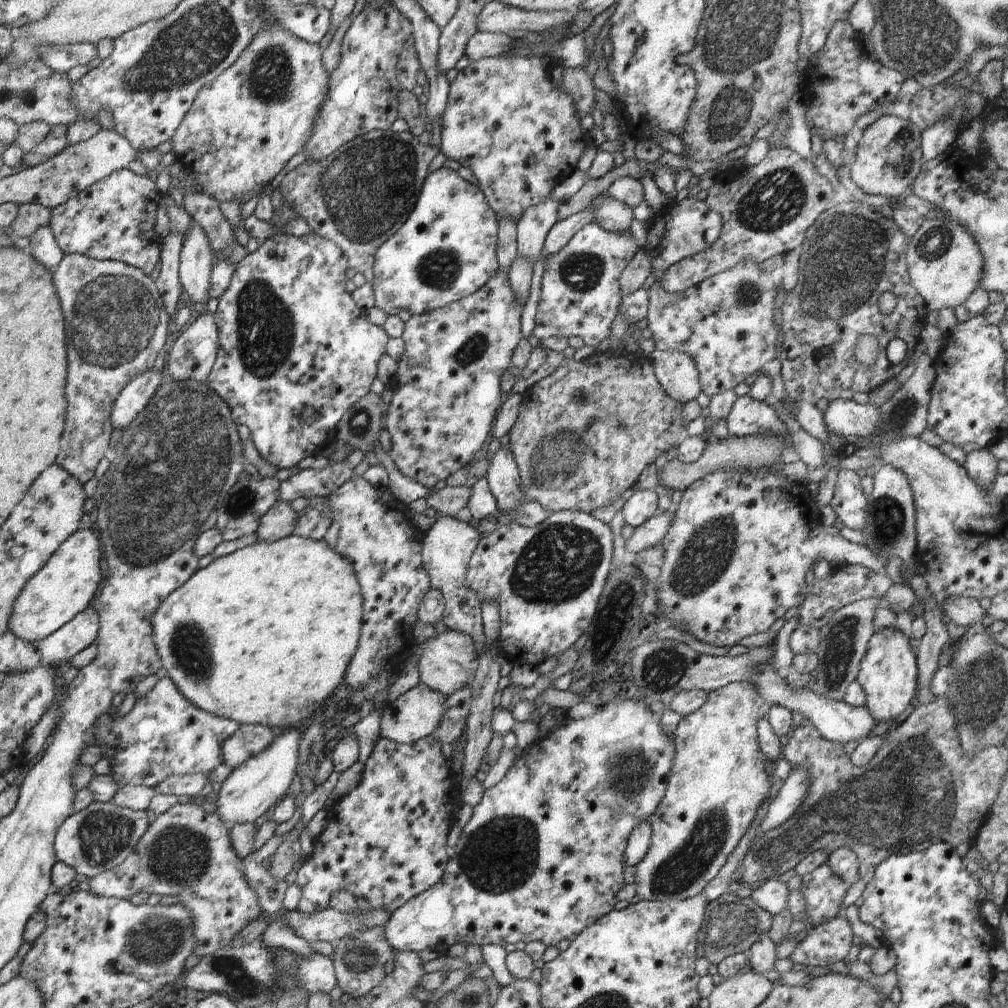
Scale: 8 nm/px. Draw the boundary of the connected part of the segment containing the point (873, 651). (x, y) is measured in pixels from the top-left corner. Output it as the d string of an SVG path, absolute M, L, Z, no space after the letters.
M894 628L877 629L868 642L867 652L860 661L857 682L866 694L865 707L876 723L900 716L914 696L917 696L918 668L908 638Z

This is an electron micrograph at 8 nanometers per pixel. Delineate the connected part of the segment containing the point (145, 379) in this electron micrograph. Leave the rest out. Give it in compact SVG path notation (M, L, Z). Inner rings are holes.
M150 369L140 376L136 376L132 382L123 388L114 402L110 412L110 424L112 430L118 429L124 432L134 422L134 418L144 410L154 394L160 387L163 378L163 371Z

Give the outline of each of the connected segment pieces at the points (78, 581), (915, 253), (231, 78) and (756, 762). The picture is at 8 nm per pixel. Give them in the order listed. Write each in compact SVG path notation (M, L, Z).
M88 528L78 529L67 538L50 560L34 575L12 604L8 629L26 642L42 640L78 616L94 598L104 575L98 537Z
M951 218L925 219L909 241L908 274L927 310L956 308L964 304L982 278L983 256L973 238Z
M262 12L262 20L264 20L264 28L254 36L250 46L240 53L238 60L232 66L226 68L214 82L210 82L204 88L198 90L190 110L186 112L186 116L182 119L178 130L174 132L174 136L171 138L173 146L171 151L176 154L177 161L182 164L188 173L193 173L196 177L196 183L202 186L202 190L206 190L218 202L240 202L240 204L246 204L253 197L256 197L260 191L263 193L269 189L269 182L279 174L292 156L302 151L304 144L312 136L312 132L314 132L314 124L312 122L318 118L322 102L326 100L326 94L328 94L328 73L322 66L322 50L320 50L319 44L310 44L310 42L294 36L290 30L278 26L278 22L272 18L270 12Z
M751 681L735 682L724 686L724 688L719 688L714 692L709 692L706 702L704 702L698 710L681 718L677 728L674 729L672 734L675 753L674 764L672 764L670 778L668 778L668 786L666 787L666 792L664 793L662 802L660 802L660 806L658 806L656 812L648 818L651 828L650 848L648 848L644 860L636 865L636 892L638 896L642 898L642 901L664 902L672 899L686 900L696 896L702 893L704 886L706 886L706 884L720 872L720 868L728 862L728 856L734 852L734 848L736 848L736 845L740 842L740 838L744 836L746 830L748 830L750 824L754 821L758 808L764 798L768 796L770 787L772 786L772 774L768 774L765 770L767 758L761 751L757 734L758 722L760 722L760 718L764 718L768 714L771 705L771 703L764 700L764 698L756 692L756 686L754 686Z

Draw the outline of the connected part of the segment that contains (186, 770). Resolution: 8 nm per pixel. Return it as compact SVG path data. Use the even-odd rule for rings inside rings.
M168 677L160 679L142 698L135 700L133 709L119 717L109 712L96 720L94 746L100 748L102 759L110 760L108 776L118 786L145 786L152 788L172 775L208 774L224 763L222 742L228 740L238 730L239 724L228 718L208 713L189 701Z

